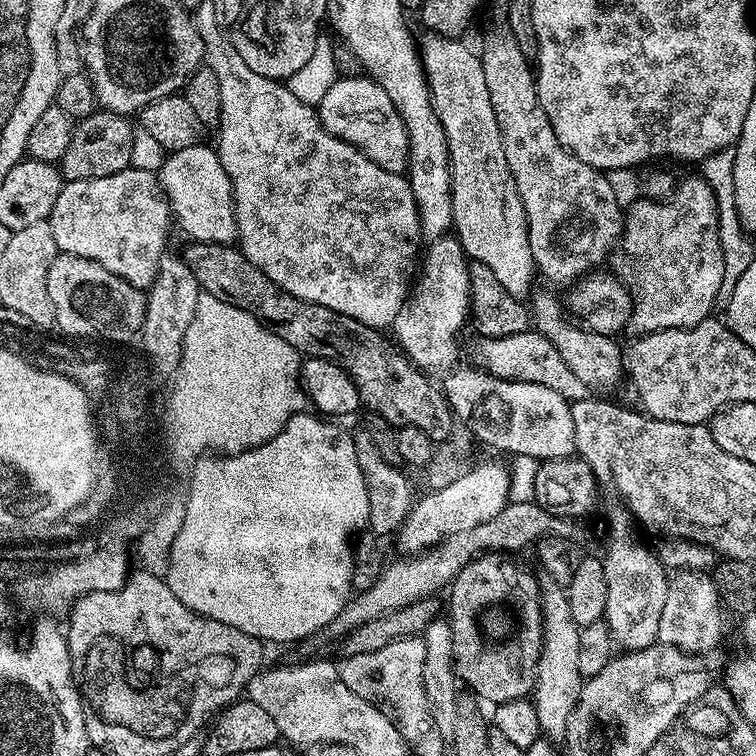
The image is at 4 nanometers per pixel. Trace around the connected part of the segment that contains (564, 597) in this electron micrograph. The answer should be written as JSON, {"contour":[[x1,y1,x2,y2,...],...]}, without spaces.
{"contour":[[547,578,540,580,540,610,544,619,544,641,540,647,540,658,536,662,536,687,534,689,534,703,538,710,538,722,540,731,545,737,553,741,563,741,566,722,574,710,574,706,580,697,582,687,582,677,578,670,578,638,580,637,580,627,574,623,574,618,570,614,570,602,567,591,561,585,554,583]]}

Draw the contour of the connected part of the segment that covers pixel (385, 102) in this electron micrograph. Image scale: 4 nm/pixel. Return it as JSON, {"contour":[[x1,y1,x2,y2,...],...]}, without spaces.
{"contour":[[363,75,337,78,334,86,326,90,326,98,318,105,322,126,338,138,359,148,368,158,378,162,382,170,403,173,408,167,408,131,400,112,390,102,390,94,382,90,375,80]]}

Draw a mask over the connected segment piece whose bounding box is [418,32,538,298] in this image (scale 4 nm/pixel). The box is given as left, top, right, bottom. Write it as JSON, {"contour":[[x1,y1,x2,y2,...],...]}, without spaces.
{"contour":[[428,32,418,40,420,60,424,64,424,73,428,79,432,108,438,114,438,122,442,122,450,158,452,228,469,260,477,260,490,266,490,271,498,277,502,286,506,286,506,290,510,290,510,294,524,298,533,291,532,279,537,279,538,276,528,237,526,210,518,194,514,174,510,174,506,150,502,150,502,134,496,111,490,102,490,90,486,90,486,74,482,74,482,62,479,55,473,49,471,52,464,42,455,36,439,36,436,32]]}

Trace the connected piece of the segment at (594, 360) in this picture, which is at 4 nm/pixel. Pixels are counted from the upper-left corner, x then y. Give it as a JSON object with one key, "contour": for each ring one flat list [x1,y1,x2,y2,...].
{"contour":[[533,291,530,296,530,320,535,331,540,332,562,354,562,362,586,382,589,390,612,388,626,372,626,356,615,344,616,340,606,334,593,332,587,326,576,325,577,321,566,311,565,305,552,292]]}

